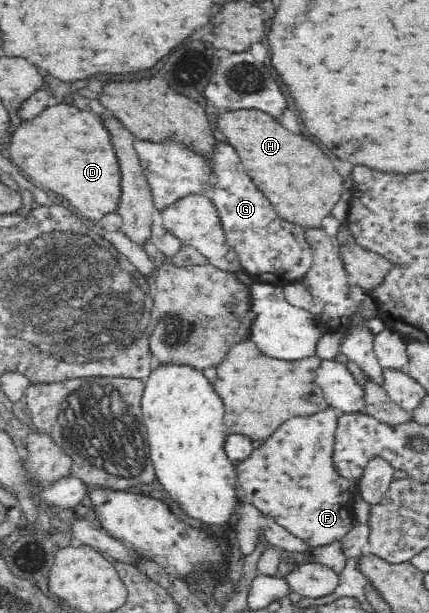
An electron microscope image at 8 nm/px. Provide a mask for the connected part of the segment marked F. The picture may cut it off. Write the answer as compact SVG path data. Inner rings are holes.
M327 408L307 417L293 417L289 423L281 425L273 437L265 440L263 445L255 448L253 453L236 467L237 486L241 500L253 504L266 516L272 518L293 535L305 539L313 548L331 543L342 537L355 524L351 509L352 485L349 480L337 476L331 453L339 412Z

